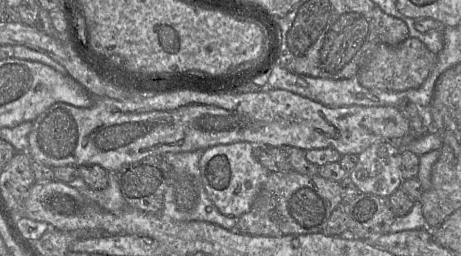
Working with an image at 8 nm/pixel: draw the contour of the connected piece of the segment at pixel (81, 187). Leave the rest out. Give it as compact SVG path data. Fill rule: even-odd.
M108 171L108 186L102 190L92 189L80 176L67 184L108 212L118 213L127 206L113 171Z

